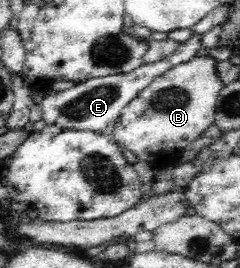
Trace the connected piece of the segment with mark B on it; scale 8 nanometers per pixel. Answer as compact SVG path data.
M195 56L190 61L178 64L155 77L121 112L112 133L112 140L118 147L126 146L138 159L148 161L156 170L171 165L176 157L203 135L215 120L218 92L223 86L215 72L215 61L211 56Z

